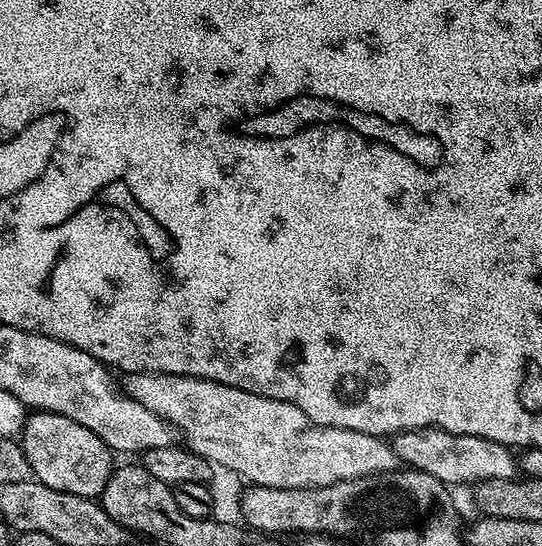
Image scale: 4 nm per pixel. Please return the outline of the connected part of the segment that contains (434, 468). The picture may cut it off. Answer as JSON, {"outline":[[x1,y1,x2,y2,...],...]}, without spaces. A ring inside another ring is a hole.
{"outline":[[410,428,407,432,397,432,391,445,401,465,430,474,445,486,475,486,481,480,494,478,511,480,518,472,518,460,509,445,470,434,450,434,441,428]]}

